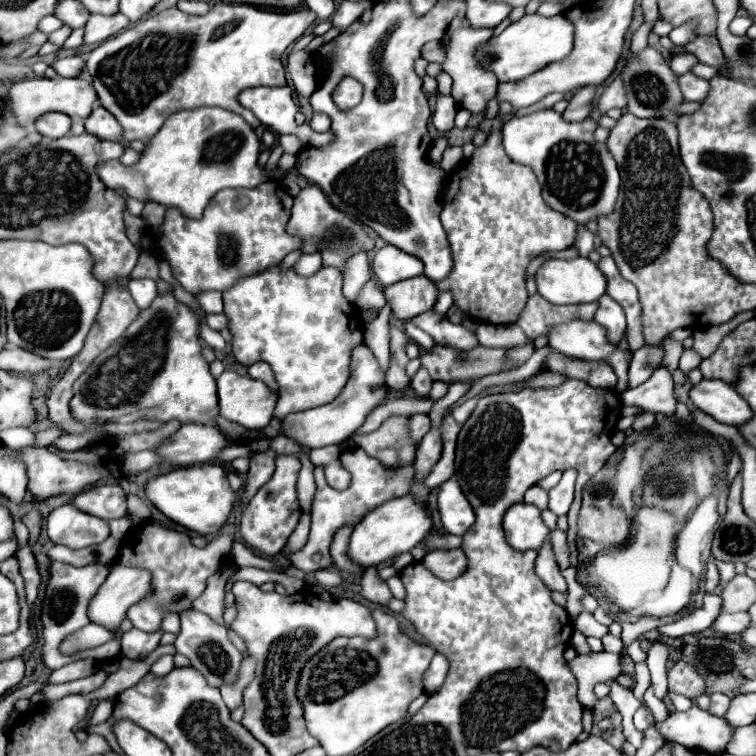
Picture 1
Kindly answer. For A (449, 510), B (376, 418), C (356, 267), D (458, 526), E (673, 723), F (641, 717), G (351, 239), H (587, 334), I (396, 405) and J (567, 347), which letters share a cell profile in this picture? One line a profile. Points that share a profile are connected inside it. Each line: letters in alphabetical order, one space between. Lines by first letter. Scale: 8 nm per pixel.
A D
B I
C
E
F
G
H J

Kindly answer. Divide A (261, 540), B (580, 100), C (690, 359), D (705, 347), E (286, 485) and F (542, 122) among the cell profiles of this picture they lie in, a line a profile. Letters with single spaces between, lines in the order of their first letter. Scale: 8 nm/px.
A E
B
C
D
F

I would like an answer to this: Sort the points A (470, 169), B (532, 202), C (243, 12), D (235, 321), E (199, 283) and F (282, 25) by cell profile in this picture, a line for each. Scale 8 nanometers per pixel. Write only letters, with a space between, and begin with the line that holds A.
A B
C F
D
E

